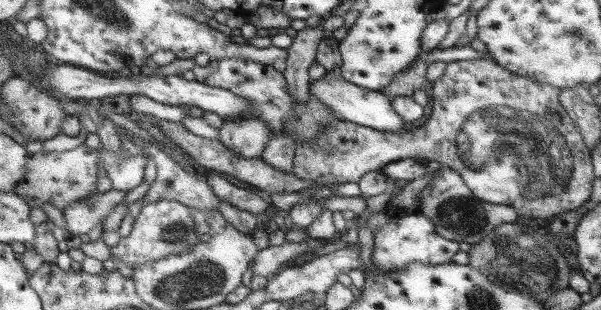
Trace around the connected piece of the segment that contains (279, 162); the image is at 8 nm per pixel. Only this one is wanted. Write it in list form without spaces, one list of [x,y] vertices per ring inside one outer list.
[[[277,131],[266,145],[261,159],[265,160],[265,163],[279,168],[279,171],[293,175],[295,152],[296,141],[292,135],[285,131]]]

